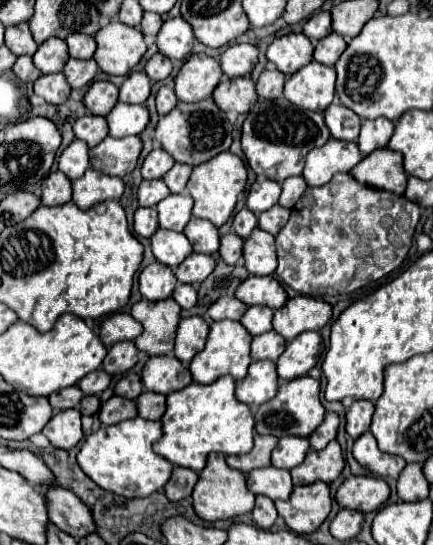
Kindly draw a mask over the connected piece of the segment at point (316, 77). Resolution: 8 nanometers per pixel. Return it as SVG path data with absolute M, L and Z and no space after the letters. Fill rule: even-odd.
M313 60L285 80L283 94L297 108L325 112L335 98L335 68Z

